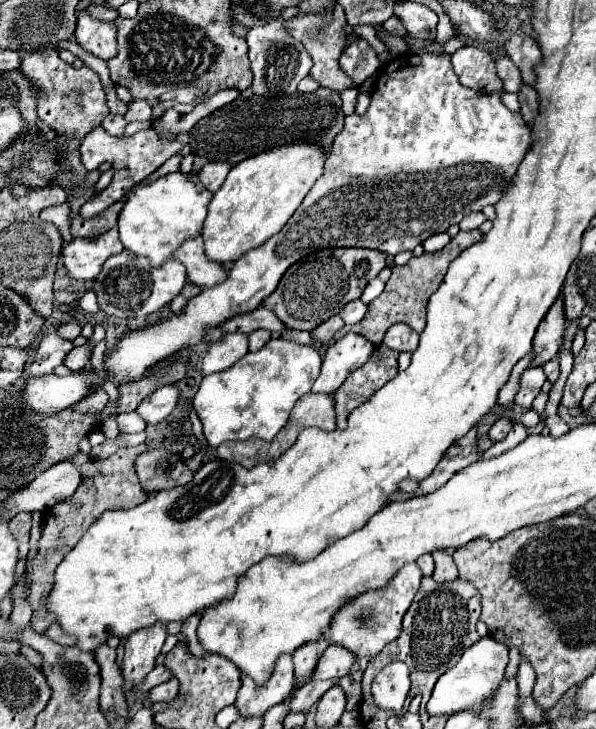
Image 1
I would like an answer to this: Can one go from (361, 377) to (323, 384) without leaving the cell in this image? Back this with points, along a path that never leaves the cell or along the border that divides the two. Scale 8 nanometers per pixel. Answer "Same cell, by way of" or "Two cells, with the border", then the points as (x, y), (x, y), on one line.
Two cells, with the border (333, 395), (356, 368), (360, 368), (360, 366), (363, 366), (368, 361), (375, 347)

